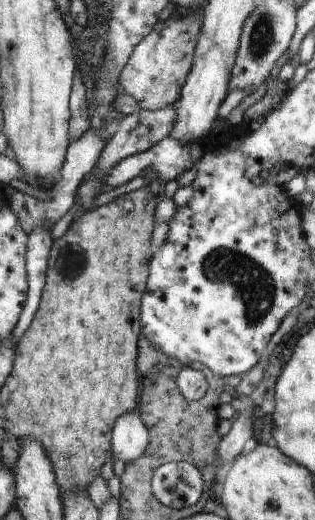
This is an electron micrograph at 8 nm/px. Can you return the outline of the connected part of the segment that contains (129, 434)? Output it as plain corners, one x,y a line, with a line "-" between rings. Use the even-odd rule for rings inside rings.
137,412
125,413
112,430
112,450
115,460
132,463
144,455
150,436

